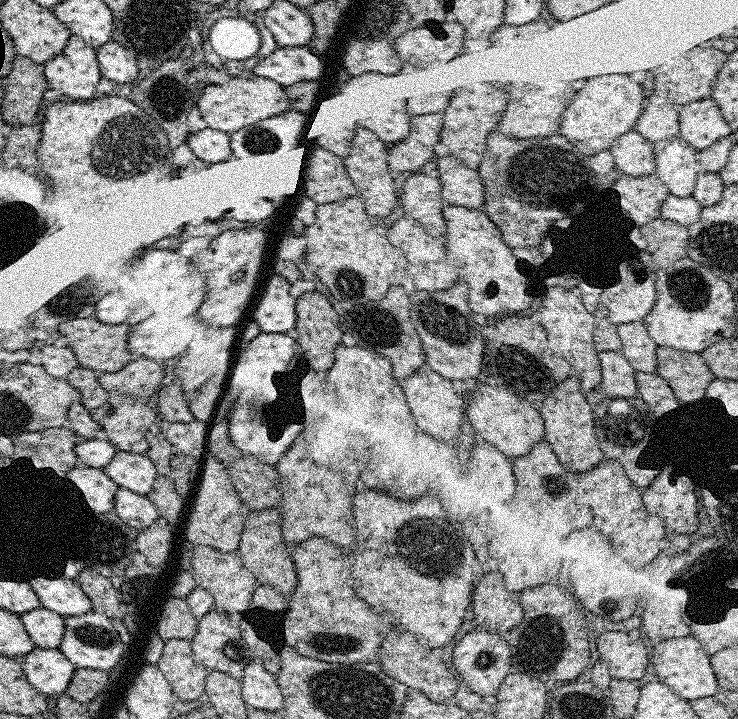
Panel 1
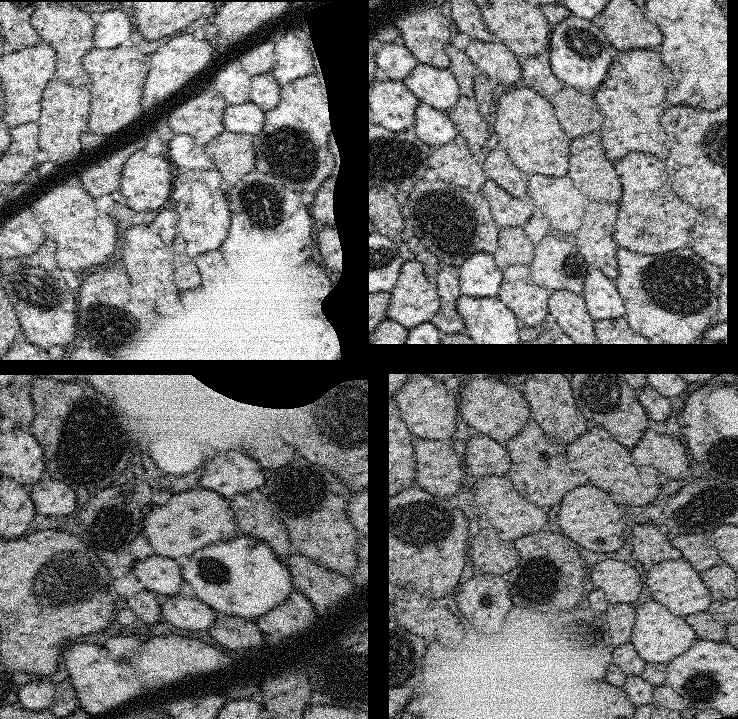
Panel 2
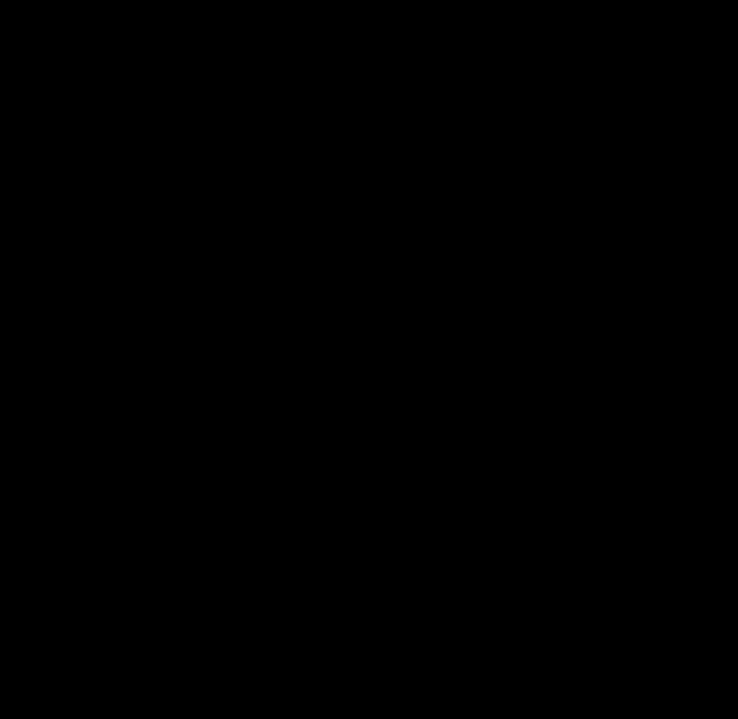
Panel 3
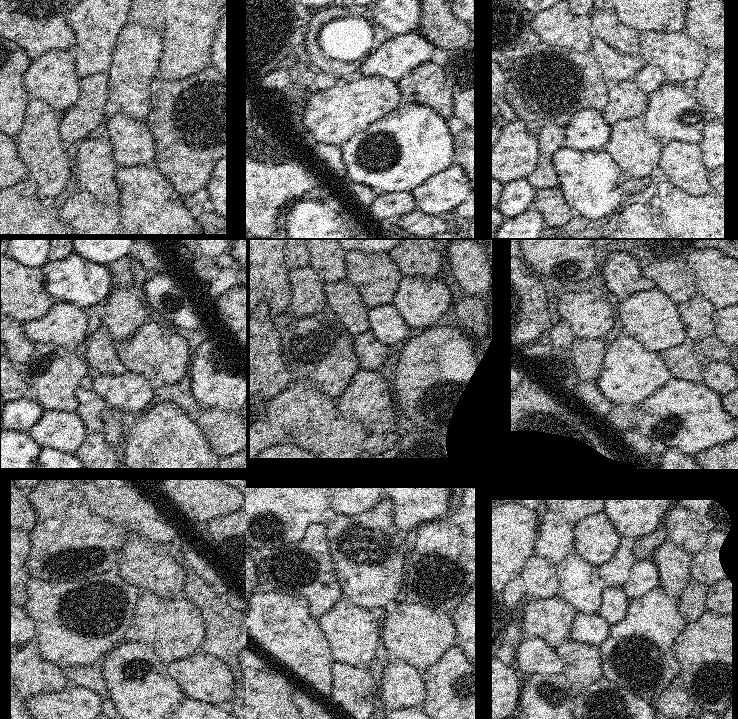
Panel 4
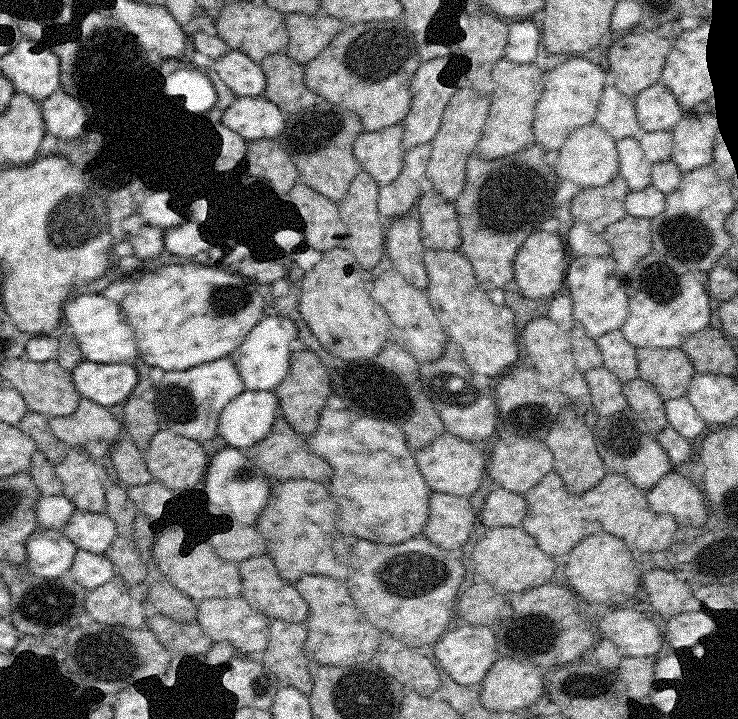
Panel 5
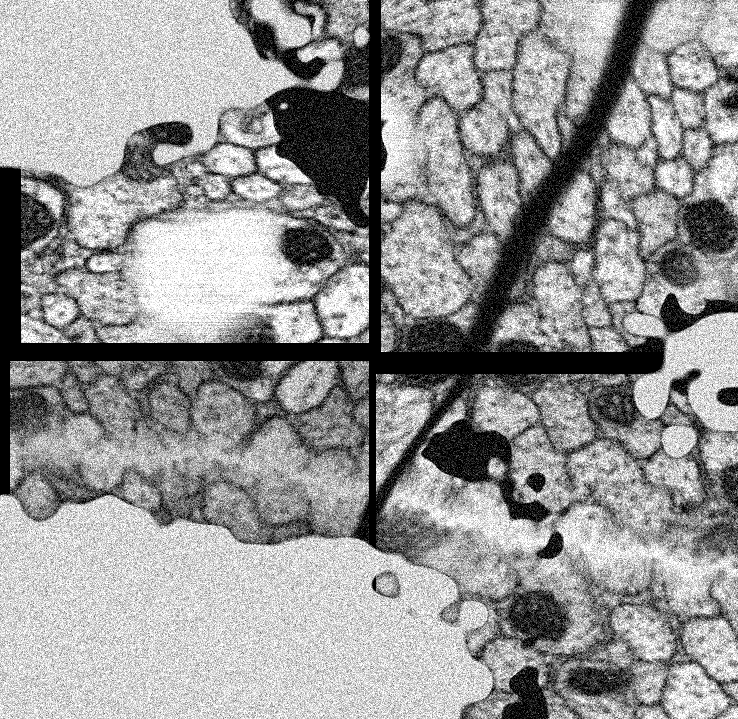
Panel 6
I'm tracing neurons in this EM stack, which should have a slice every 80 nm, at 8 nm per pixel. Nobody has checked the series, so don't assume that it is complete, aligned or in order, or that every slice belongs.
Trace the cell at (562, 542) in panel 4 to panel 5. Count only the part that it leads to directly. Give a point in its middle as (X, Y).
(619, 115)

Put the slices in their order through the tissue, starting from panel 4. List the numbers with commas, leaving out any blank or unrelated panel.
4, 1, 2, 5, 6

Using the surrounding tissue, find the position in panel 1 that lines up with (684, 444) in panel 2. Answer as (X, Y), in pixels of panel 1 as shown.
(701, 494)

